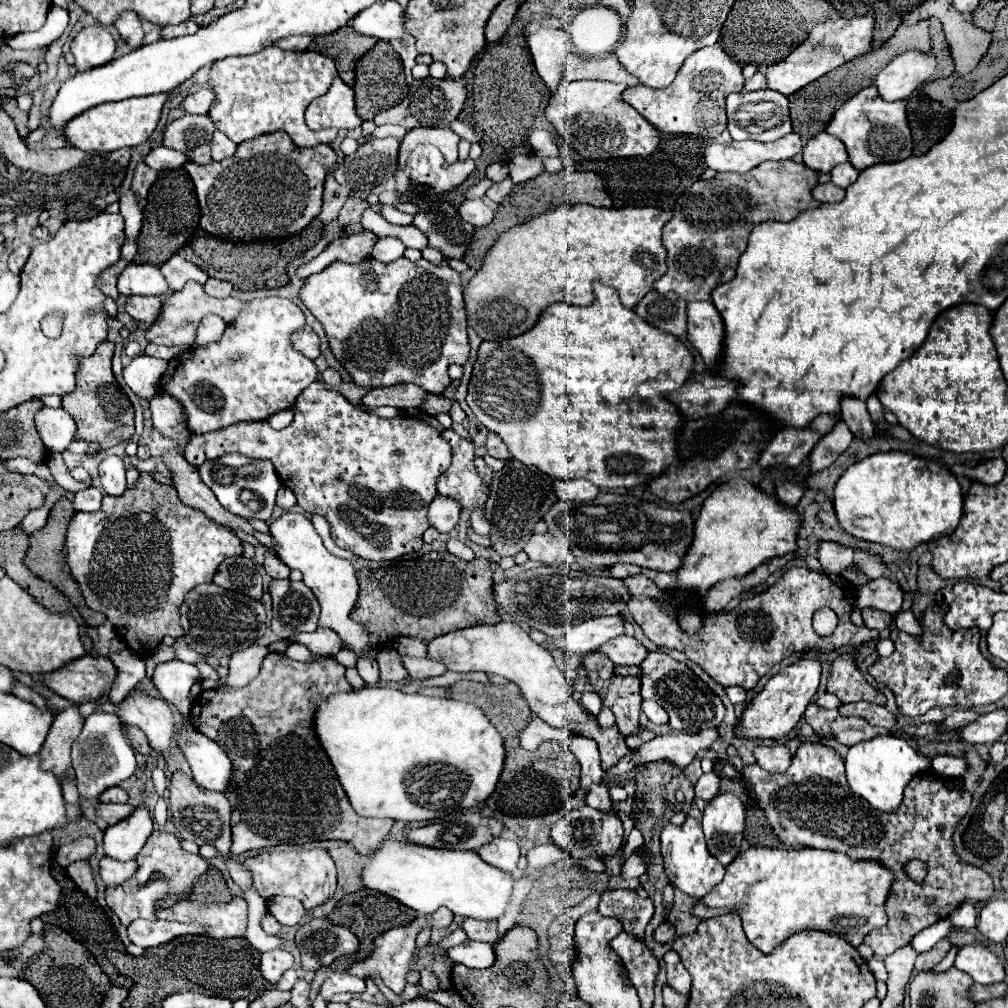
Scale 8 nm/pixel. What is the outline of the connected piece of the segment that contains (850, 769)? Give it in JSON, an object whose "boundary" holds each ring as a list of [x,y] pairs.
{"boundary":[[[884,735],[872,741],[862,741],[852,745],[848,749],[844,763],[850,789],[856,795],[860,795],[864,801],[868,801],[876,811],[882,813],[896,811],[902,803],[904,787],[912,781],[916,773],[922,773],[930,767],[930,761],[922,753],[918,753],[910,741],[896,735]]]}

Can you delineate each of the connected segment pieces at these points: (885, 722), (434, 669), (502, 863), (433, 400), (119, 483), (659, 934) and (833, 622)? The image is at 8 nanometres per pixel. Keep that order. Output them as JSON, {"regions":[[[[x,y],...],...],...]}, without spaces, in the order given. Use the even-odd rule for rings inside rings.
{"regions":[[[[858,701],[858,703],[848,703],[848,705],[840,705],[838,713],[844,717],[850,715],[858,715],[862,719],[866,719],[870,725],[880,725],[886,729],[896,727],[896,715],[892,711],[888,711],[886,707],[868,703],[868,701]]],[[[402,657],[402,661],[404,661],[404,667],[412,679],[428,679],[428,677],[442,675],[446,671],[446,667],[442,663],[438,663],[430,657],[424,657],[424,659]]],[[[498,837],[492,843],[484,845],[478,855],[490,863],[492,867],[498,867],[502,871],[514,871],[516,863],[520,859],[520,847],[516,841],[506,839],[506,837]]],[[[428,395],[420,407],[420,411],[428,413],[428,415],[438,415],[438,413],[448,413],[450,411],[450,401],[446,397],[436,397],[436,395]]],[[[108,455],[102,459],[100,481],[106,495],[122,495],[126,491],[126,471],[120,457]]],[[[664,921],[662,925],[658,925],[656,933],[654,933],[654,939],[660,941],[660,943],[666,943],[666,941],[672,941],[676,937],[674,933],[674,925],[670,921]]],[[[823,607],[818,609],[814,613],[814,631],[820,635],[820,637],[825,637],[831,635],[837,627],[837,616],[828,607]]]]}

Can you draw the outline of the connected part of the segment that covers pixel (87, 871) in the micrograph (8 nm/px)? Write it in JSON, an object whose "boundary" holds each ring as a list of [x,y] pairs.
{"boundary":[[[76,861],[72,865],[66,867],[68,875],[72,877],[72,881],[88,895],[88,897],[96,897],[96,883],[94,883],[94,875],[92,875],[92,867],[88,861]]]}

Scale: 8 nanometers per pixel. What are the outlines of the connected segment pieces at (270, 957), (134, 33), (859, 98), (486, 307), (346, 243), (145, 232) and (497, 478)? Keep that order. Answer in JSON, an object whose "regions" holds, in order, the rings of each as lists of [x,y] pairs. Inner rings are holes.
{"regions":[[[[266,951],[262,953],[262,961],[260,961],[260,971],[264,975],[266,981],[270,981],[272,985],[276,985],[280,981],[280,977],[284,975],[284,971],[288,971],[294,963],[294,957],[288,951]]],[[[124,13],[120,15],[120,19],[116,19],[114,27],[118,29],[120,37],[132,47],[132,49],[138,49],[144,41],[144,31],[142,31],[142,23],[140,23],[140,17],[138,15],[132,15],[132,13]]],[[[876,87],[862,89],[858,95],[848,99],[832,117],[826,131],[838,137],[850,155],[850,163],[862,171],[876,163],[902,161],[912,155],[912,135],[906,117],[906,103],[894,101],[888,103],[878,97]]],[[[588,203],[560,205],[528,223],[516,225],[496,243],[492,251],[484,255],[482,267],[464,287],[466,315],[478,337],[486,341],[510,339],[532,329],[544,307],[556,301],[570,301],[574,305],[590,305],[592,281],[614,287],[620,293],[622,305],[634,309],[636,303],[652,289],[652,285],[666,273],[666,249],[662,245],[662,227],[670,219],[670,213],[656,207],[622,207],[606,209]]],[[[342,229],[340,237],[336,237],[334,241],[330,241],[330,245],[318,257],[314,257],[312,261],[300,265],[298,271],[296,271],[296,275],[300,279],[306,279],[312,273],[320,273],[332,261],[356,263],[356,261],[368,259],[376,241],[378,241],[378,237],[372,231],[368,231],[368,229],[362,229],[356,235],[344,235],[344,229]]],[[[168,169],[160,171],[156,183],[152,185],[148,197],[146,197],[146,207],[144,207],[144,227],[140,229],[140,239],[138,243],[138,253],[136,253],[136,263],[150,263],[150,265],[162,265],[168,261],[182,245],[192,239],[194,229],[200,229],[200,207],[198,199],[194,193],[194,185],[186,169]]],[[[510,459],[504,469],[494,473],[492,479],[492,491],[490,499],[486,501],[486,519],[492,525],[490,539],[492,549],[500,557],[512,557],[524,549],[528,539],[532,537],[536,519],[542,519],[542,515],[552,507],[552,503],[558,501],[554,489],[552,489],[552,477],[540,473],[538,479],[532,479],[534,473],[528,473],[528,467]],[[534,481],[534,483],[532,483]]]]}

